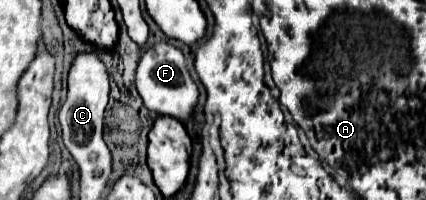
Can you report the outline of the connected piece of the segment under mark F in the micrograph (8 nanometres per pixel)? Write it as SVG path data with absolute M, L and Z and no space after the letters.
M158 42L144 50L136 68L136 88L148 110L178 120L190 118L194 112L194 104L198 100L198 88L186 70L182 52L168 42Z

